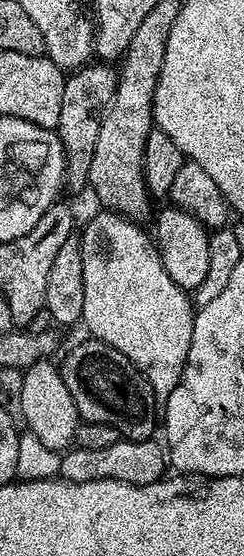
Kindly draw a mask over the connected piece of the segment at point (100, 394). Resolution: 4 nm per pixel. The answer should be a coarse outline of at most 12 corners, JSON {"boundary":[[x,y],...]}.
{"boundary":[[85,339],[60,361],[82,421],[128,441],[154,434],[146,376]]}

